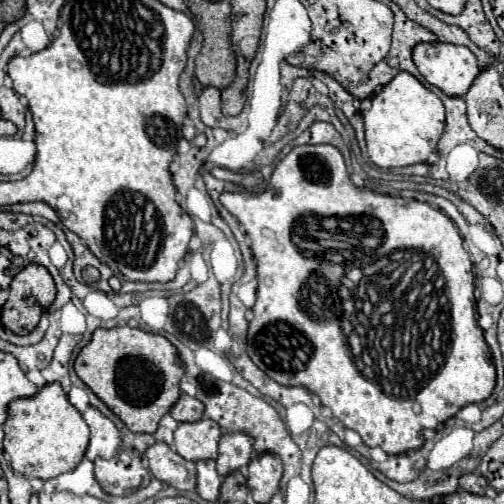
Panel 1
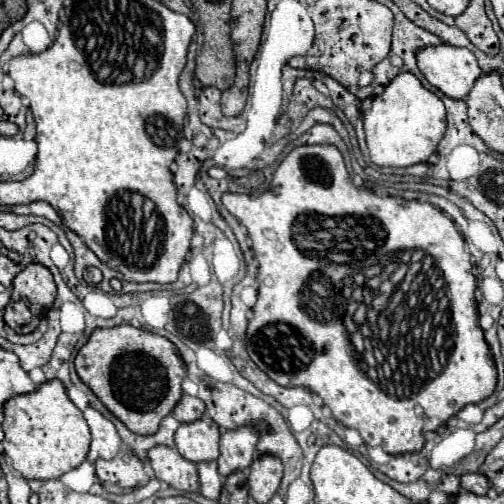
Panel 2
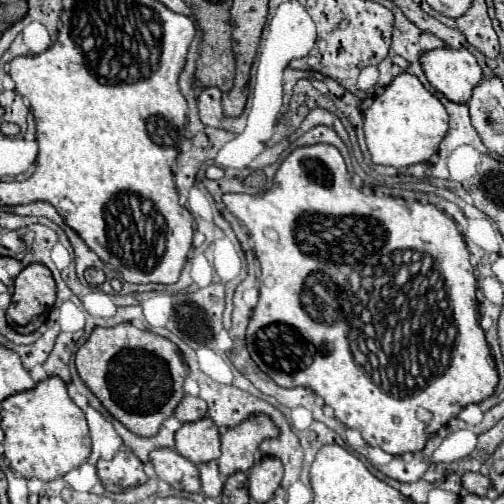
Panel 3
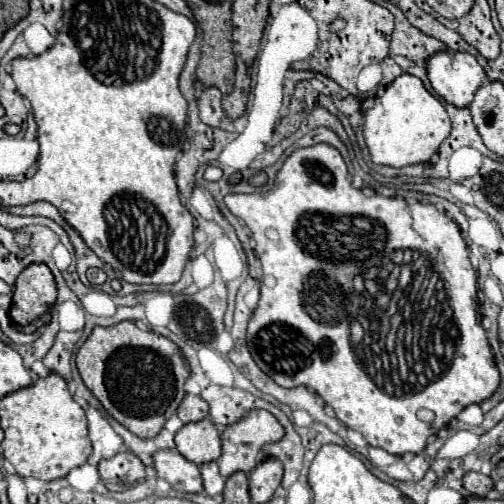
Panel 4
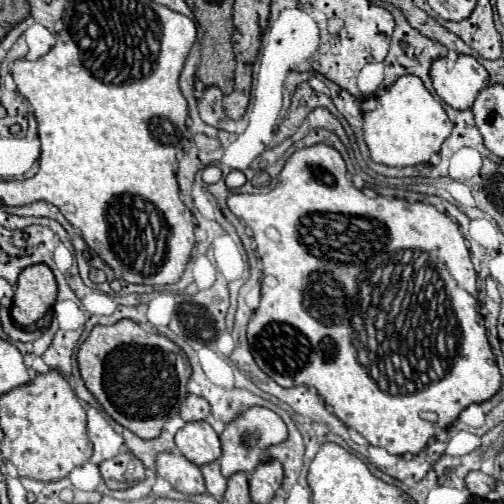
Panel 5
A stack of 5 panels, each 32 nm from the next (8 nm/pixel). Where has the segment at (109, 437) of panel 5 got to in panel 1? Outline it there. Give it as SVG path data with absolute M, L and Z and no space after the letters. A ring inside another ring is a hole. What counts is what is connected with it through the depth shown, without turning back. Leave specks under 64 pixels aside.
M92 406L82 416L86 424L90 426L90 444L88 444L86 458L94 462L94 458L116 456L122 446L122 438L118 428L112 424L112 420L108 420L100 410Z

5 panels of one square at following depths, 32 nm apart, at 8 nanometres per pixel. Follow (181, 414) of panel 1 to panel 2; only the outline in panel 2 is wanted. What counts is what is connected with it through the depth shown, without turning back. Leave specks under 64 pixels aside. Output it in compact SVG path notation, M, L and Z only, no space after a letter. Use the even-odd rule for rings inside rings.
M184 394L182 400L178 402L178 406L174 408L172 416L178 422L196 422L196 420L200 420L204 416L204 412L206 412L206 404L200 398Z

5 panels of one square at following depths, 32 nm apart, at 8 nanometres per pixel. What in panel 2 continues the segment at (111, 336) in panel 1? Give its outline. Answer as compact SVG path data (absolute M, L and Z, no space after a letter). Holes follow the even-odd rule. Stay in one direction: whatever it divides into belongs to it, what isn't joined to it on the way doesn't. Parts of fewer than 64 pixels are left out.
M120 324L114 328L96 328L88 342L76 354L76 372L82 382L98 396L98 400L134 434L150 436L156 434L160 422L172 412L172 408L182 398L182 378L186 376L186 364L178 348L164 336L134 328L130 324Z

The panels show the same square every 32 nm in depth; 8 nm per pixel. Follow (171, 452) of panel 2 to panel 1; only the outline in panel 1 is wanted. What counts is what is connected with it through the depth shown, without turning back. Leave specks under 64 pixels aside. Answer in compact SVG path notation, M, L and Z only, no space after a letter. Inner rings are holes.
M154 444L144 456L148 460L148 468L160 482L174 486L176 490L196 490L196 464L184 460L170 446Z

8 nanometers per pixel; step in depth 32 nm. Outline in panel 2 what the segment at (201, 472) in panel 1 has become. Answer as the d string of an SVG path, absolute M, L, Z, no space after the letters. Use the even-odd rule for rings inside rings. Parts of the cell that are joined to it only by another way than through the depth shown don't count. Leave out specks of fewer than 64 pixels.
M200 462L198 464L198 474L200 474L200 494L210 498L210 500L218 500L220 492L222 492L222 484L224 478L218 474L216 462Z

